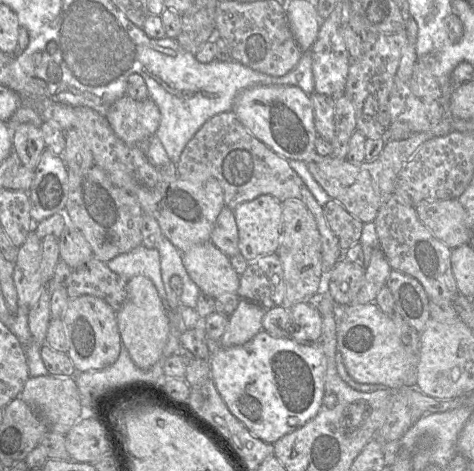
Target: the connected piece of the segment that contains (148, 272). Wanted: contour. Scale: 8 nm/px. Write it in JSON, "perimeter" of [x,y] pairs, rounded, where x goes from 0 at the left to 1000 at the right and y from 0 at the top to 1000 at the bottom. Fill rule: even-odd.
{"perimeter":[[[295,520],[268,537],[245,544],[224,556],[224,561],[238,577],[268,594],[291,584],[314,590],[325,601],[335,628],[352,654],[352,631],[340,586],[333,529],[316,529]]]}

